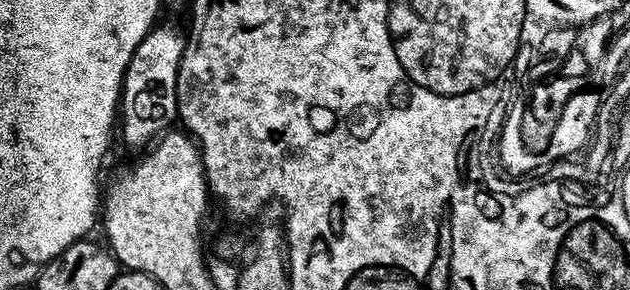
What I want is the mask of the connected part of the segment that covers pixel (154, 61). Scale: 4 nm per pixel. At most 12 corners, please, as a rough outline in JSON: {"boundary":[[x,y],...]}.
{"boundary":[[155,25],[122,78],[120,131],[146,149],[178,119],[187,36]]}

